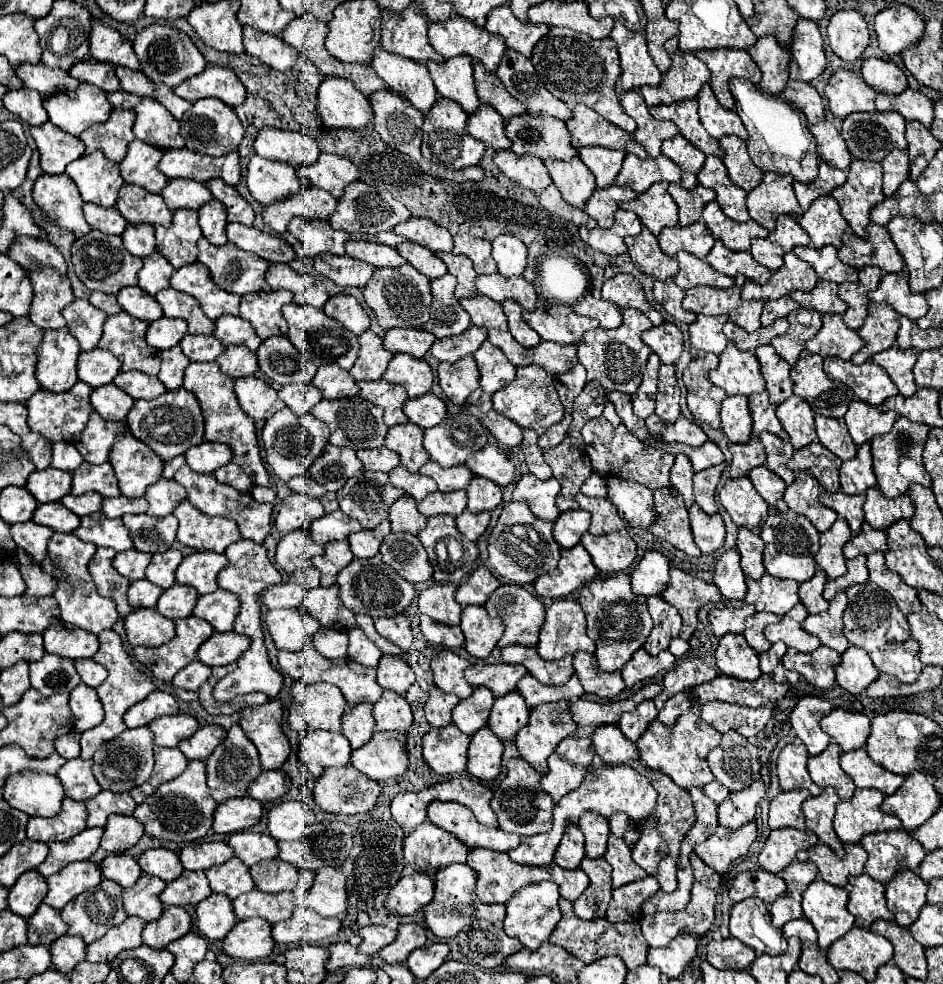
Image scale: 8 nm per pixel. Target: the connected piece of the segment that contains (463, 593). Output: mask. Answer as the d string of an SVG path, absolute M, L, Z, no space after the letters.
M479 567L477 571L471 573L471 577L459 585L455 601L459 601L463 607L465 605L483 605L487 601L487 597L499 587L501 583L497 581L497 577L487 569L487 567Z

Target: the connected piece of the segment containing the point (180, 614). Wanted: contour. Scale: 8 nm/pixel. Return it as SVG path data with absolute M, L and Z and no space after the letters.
M173 585L171 589L163 591L161 599L157 601L157 611L167 619L183 619L193 613L197 603L197 589L189 585Z

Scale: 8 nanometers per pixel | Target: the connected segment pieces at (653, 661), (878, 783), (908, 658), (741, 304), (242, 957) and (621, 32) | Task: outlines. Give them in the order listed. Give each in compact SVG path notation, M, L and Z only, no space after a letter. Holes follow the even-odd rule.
M639 649L631 657L631 661L623 667L621 677L623 677L625 685L627 685L627 689L631 689L631 687L635 687L635 685L639 685L643 681L655 679L657 675L671 671L675 667L675 663L677 663L677 657L671 655L669 651L663 651L657 657L651 657L651 655L647 655L647 651Z
M865 747L841 753L841 767L851 779L855 781L857 787L869 787L869 789L879 789L885 795L891 795L901 787L905 777L899 777L887 769L883 769L879 763L871 761L869 753Z
M867 581L857 587L849 587L845 593L849 597L849 607L845 609L845 617L843 617L845 621L843 635L849 639L849 643L865 649L873 665L881 673L889 673L897 677L901 683L913 683L923 669L923 663L919 661L919 643L911 637L909 621L895 607L891 595L881 587L877 587L873 581ZM879 609L881 611L885 609L885 613L879 615Z
M743 275L735 279L731 289L715 289L715 287L691 287L685 291L683 307L693 311L695 315L729 315L731 321L745 331L753 333L761 327L761 301L745 301L741 299L741 285L745 283Z
M259 917L239 921L223 939L223 953L239 961L263 961L273 951L271 925Z
M619 19L619 21L615 21L615 27L609 37L617 43L617 51L621 57L623 73L615 87L619 95L639 89L643 85L657 87L661 83L661 73L647 53L645 33L629 31L623 25L623 19Z

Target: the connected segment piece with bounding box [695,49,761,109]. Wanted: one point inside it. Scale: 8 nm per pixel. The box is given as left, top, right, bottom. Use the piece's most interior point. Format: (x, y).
(724, 64)

